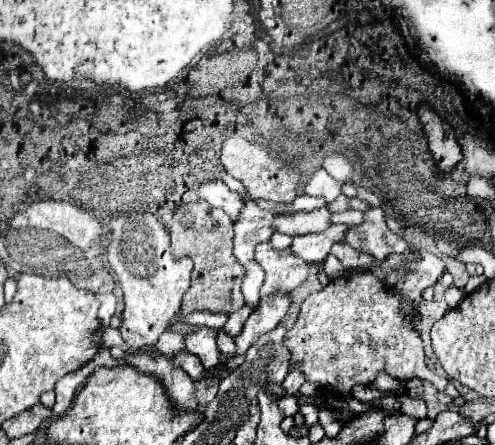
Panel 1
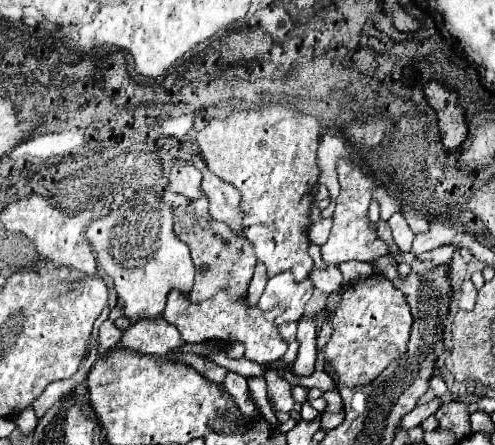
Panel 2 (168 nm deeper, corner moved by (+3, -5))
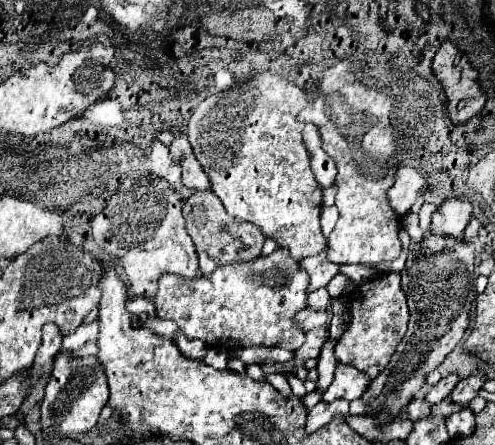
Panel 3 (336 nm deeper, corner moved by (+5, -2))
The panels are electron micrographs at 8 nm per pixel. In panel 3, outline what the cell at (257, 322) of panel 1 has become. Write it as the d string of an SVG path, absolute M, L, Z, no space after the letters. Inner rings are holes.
M319 253L319 255L315 255L315 257L303 259L303 261L301 261L301 269L303 269L303 271L309 275L309 279L311 279L311 283L309 283L309 287L307 287L309 293L325 287L325 285L331 281L331 277L333 277L335 273L339 273L337 265L331 263L331 261L327 261L325 253Z

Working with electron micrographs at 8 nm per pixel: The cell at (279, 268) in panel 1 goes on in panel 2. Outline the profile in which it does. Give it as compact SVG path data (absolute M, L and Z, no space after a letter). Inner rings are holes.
M267 102L259 108L251 110L231 110L227 120L209 120L205 128L197 134L197 144L201 158L207 162L213 172L239 188L243 200L243 232L249 238L249 242L255 248L257 260L265 262L269 270L269 278L275 274L281 274L285 270L293 272L295 280L301 280L305 274L313 270L313 258L309 256L309 212L311 204L317 196L317 178L319 178L319 166L317 166L317 146L321 138L321 126L315 116L307 116L303 112L297 112L293 106L281 104L281 102Z

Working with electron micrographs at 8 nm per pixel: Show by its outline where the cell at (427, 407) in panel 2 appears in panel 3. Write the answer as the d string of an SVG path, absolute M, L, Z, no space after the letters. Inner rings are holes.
M455 373L449 375L449 377L445 377L445 379L441 379L441 381L423 397L423 401L429 403L429 405L435 405L435 403L443 401L445 397L449 397L449 393L451 393L453 387L457 385L457 381L459 381L459 377L457 377Z

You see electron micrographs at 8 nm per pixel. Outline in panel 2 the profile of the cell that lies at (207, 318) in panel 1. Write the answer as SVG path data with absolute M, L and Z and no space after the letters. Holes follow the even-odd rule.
M179 290L169 292L167 296L167 306L163 310L163 318L173 324L181 338L189 344L193 342L205 342L205 340L213 340L213 342L243 342L245 346L245 356L253 362L259 364L269 364L269 362L277 362L283 358L283 354L287 352L287 342L281 338L279 328L275 326L275 318L285 312L285 308L275 306L267 312L259 310L259 306L249 306L247 304L247 296L231 296L227 290L217 290L217 294L209 300L203 302L191 302L185 294L181 294Z

